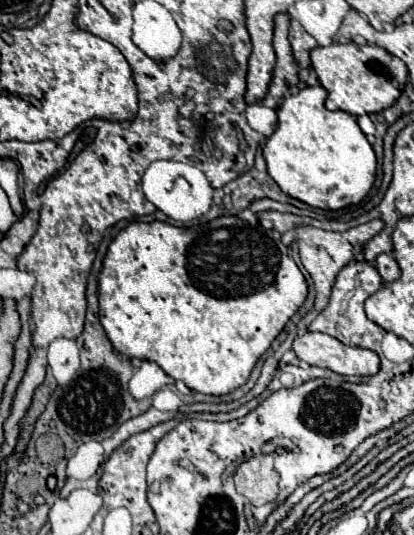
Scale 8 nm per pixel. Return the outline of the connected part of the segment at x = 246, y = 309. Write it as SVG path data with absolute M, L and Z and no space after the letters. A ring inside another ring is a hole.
M222 215L206 225L196 225L196 227L176 227L164 221L134 221L130 223L124 231L120 231L114 241L108 247L104 267L100 273L100 295L98 295L98 305L100 305L100 323L112 343L112 347L126 355L126 357L140 357L148 361L156 361L172 379L182 379L192 391L208 393L208 395L226 395L240 385L246 383L250 377L250 371L258 357L272 345L272 341L278 337L278 333L284 329L288 319L302 307L302 303L308 297L308 283L302 275L302 271L296 267L294 259L290 257L290 247L282 243L280 233L276 229L264 229L262 225L250 225L242 221L236 215Z

